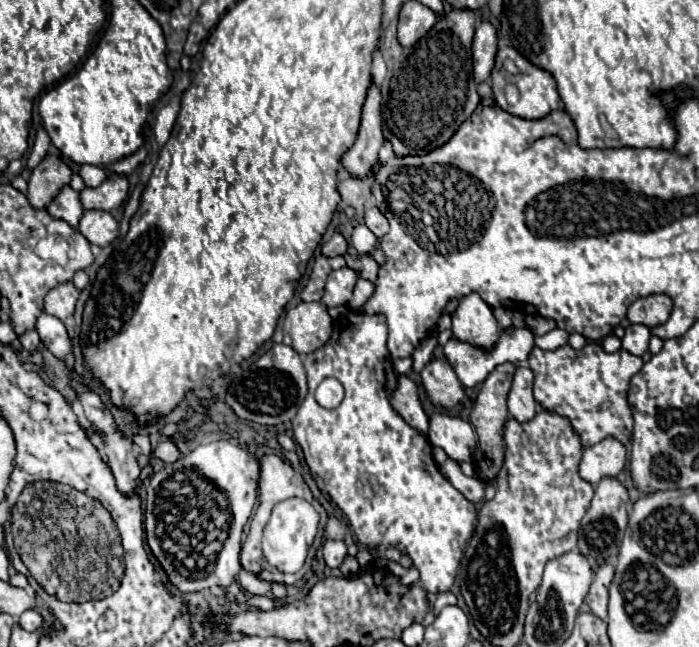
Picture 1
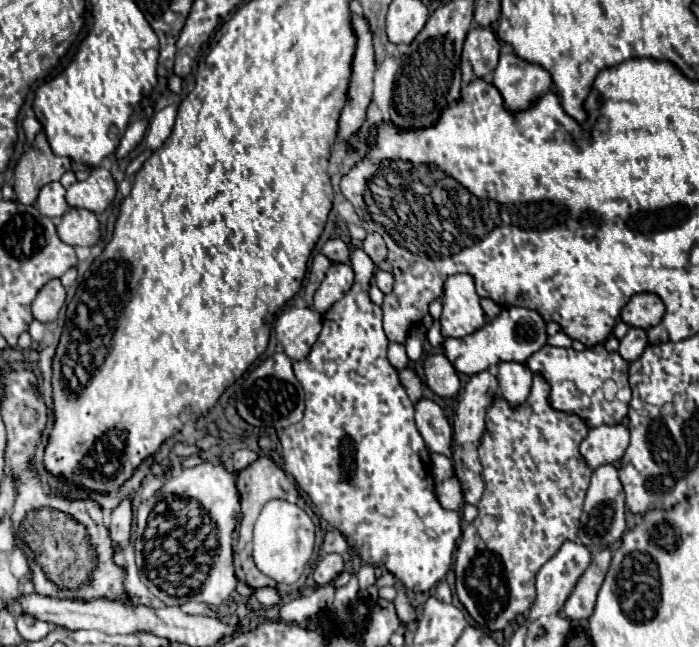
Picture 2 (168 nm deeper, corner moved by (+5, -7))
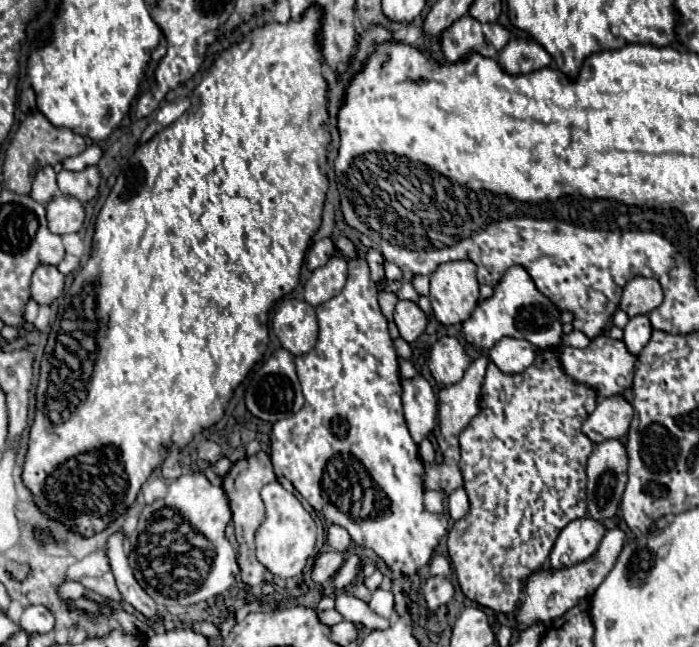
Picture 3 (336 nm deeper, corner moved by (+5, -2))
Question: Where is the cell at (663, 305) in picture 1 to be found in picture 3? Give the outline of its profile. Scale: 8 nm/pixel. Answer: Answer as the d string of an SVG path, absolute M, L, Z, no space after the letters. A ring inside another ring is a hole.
M633 277L625 287L619 307L629 315L647 315L663 303L663 289L657 279Z

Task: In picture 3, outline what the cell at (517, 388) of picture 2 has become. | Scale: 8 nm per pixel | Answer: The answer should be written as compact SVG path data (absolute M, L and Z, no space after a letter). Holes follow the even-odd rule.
M505 337L489 349L489 359L505 373L521 373L535 359L535 347L525 339Z

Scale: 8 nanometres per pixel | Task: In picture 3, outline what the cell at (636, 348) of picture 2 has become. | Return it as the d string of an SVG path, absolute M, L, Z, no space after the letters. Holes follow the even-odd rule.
M635 315L635 317L629 319L629 323L627 323L627 327L623 331L625 331L623 341L625 341L627 349L631 353L639 355L641 349L645 347L645 343L649 341L653 329L651 329L651 323L649 323L647 315Z

